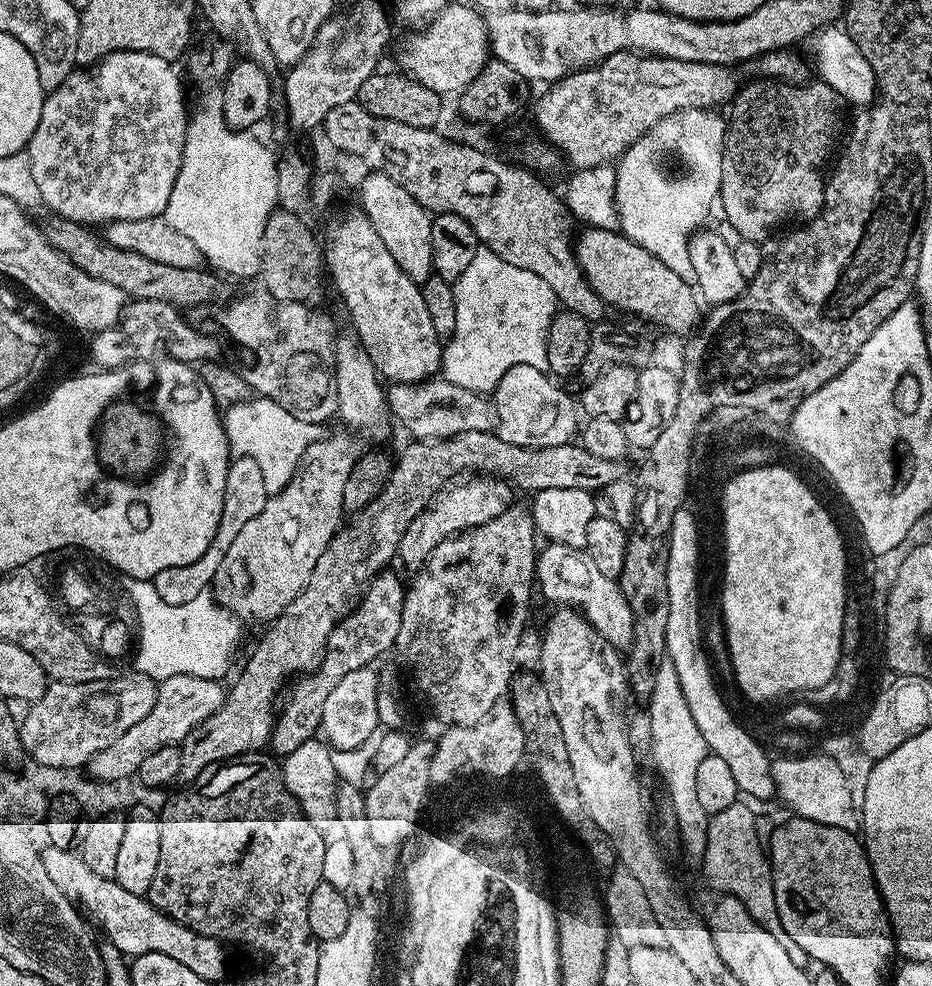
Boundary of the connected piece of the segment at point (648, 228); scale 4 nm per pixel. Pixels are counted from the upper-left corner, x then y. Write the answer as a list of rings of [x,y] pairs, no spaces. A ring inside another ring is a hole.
[[[685,108],[683,112],[670,114],[656,127],[651,128],[645,136],[635,140],[615,165],[618,224],[624,235],[636,244],[643,244],[645,248],[653,249],[657,258],[666,262],[666,266],[670,266],[670,270],[674,270],[678,278],[689,282],[694,281],[694,265],[688,253],[688,237],[703,225],[700,223],[707,218],[712,204],[714,208],[720,194],[726,120],[718,113],[719,111],[706,108]],[[660,151],[676,151],[686,163],[692,164],[692,173],[685,180],[675,180],[674,177],[667,176],[663,166],[660,165]]]

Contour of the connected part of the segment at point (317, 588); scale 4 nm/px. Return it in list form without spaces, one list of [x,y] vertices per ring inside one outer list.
[[[466,430],[445,440],[413,440],[413,444],[401,450],[400,457],[395,457],[390,478],[374,502],[355,513],[349,524],[347,521],[332,535],[326,550],[322,550],[318,557],[314,574],[310,574],[310,582],[302,594],[298,594],[298,598],[294,598],[294,602],[290,602],[290,606],[286,606],[286,610],[282,610],[282,614],[265,627],[268,629],[257,642],[252,657],[245,662],[240,677],[233,682],[232,688],[230,684],[227,689],[224,705],[210,714],[210,718],[206,718],[199,728],[190,730],[182,745],[181,781],[194,781],[202,770],[236,756],[245,756],[247,752],[259,752],[271,741],[276,695],[280,687],[282,692],[297,674],[316,670],[338,622],[353,611],[374,577],[385,571],[391,560],[397,559],[400,543],[410,522],[424,512],[453,478],[473,472],[506,478],[513,489],[520,491],[521,488],[527,494],[542,490],[586,490],[594,494],[602,486],[625,475],[625,465],[621,461],[594,458],[590,450],[576,442],[527,448],[502,442],[502,438],[492,430]]]

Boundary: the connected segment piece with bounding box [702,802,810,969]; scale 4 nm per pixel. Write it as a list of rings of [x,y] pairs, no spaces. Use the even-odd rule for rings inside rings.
[[[737,802],[726,806],[726,810],[715,813],[708,822],[708,837],[702,863],[704,863],[704,876],[708,879],[708,884],[712,888],[717,888],[717,893],[733,896],[746,906],[749,914],[759,922],[778,942],[782,942],[782,947],[786,954],[790,954],[794,966],[807,969],[810,961],[794,941],[788,939],[788,935],[782,930],[778,910],[776,909],[776,899],[774,898],[774,886],[772,885],[772,865],[769,853],[766,851],[762,839],[755,832],[755,818],[757,813],[747,808],[743,802]]]

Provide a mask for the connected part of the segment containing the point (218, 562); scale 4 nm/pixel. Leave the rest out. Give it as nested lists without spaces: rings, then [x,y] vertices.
[[[236,456],[228,465],[222,514],[218,522],[218,530],[206,550],[206,554],[202,554],[202,558],[198,558],[198,562],[158,570],[158,574],[152,577],[151,582],[159,597],[173,606],[180,606],[184,602],[193,601],[202,591],[209,590],[218,574],[218,566],[222,566],[222,558],[226,558],[226,550],[230,550],[230,545],[234,543],[234,538],[238,538],[242,526],[246,526],[246,522],[250,522],[250,518],[258,518],[258,514],[262,514],[262,506],[266,506],[269,495],[266,490],[266,482],[262,482],[262,470],[259,469],[258,462],[245,456]]]

